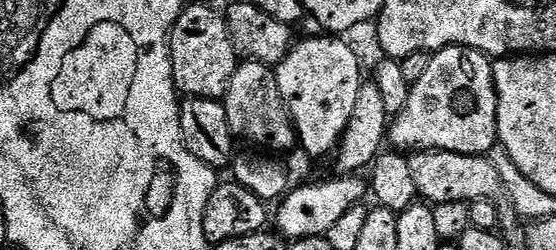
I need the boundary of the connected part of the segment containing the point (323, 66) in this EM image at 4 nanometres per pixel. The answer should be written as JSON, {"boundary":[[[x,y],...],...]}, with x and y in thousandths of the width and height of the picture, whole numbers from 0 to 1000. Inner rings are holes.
{"boundary":[[[576,140],[583,148],[554,148],[549,164],[534,160],[525,200],[495,264],[500,316],[500,364],[511,400],[511,424],[525,468],[525,504],[532,512],[538,592],[549,596],[561,628],[583,628],[599,608],[612,576],[612,548],[629,492],[629,460],[637,448],[637,412],[644,412],[644,364],[651,336],[647,312],[647,244],[629,184],[604,140]]]}

